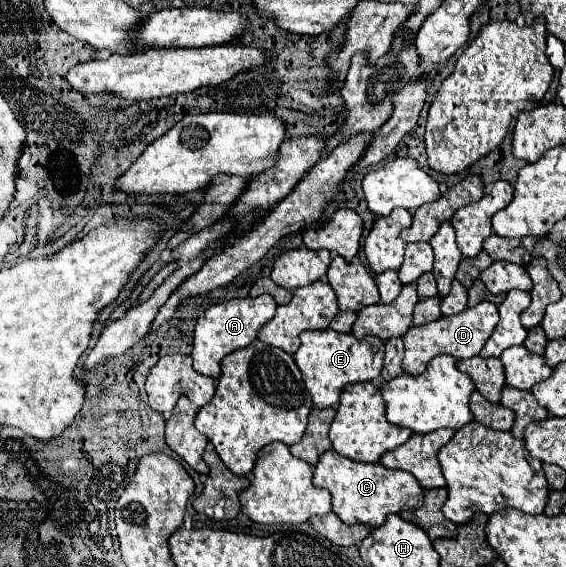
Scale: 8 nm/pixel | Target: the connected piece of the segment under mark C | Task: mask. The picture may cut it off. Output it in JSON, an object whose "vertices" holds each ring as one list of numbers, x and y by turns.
{"vertices":[[326,451,316,469,314,469,314,485,324,487,332,493,332,511,346,523,364,523,370,527,384,525,390,513,400,513,406,509,418,509,424,503,424,489,416,481,412,473,388,469,380,463,358,463,346,459,334,451]]}

